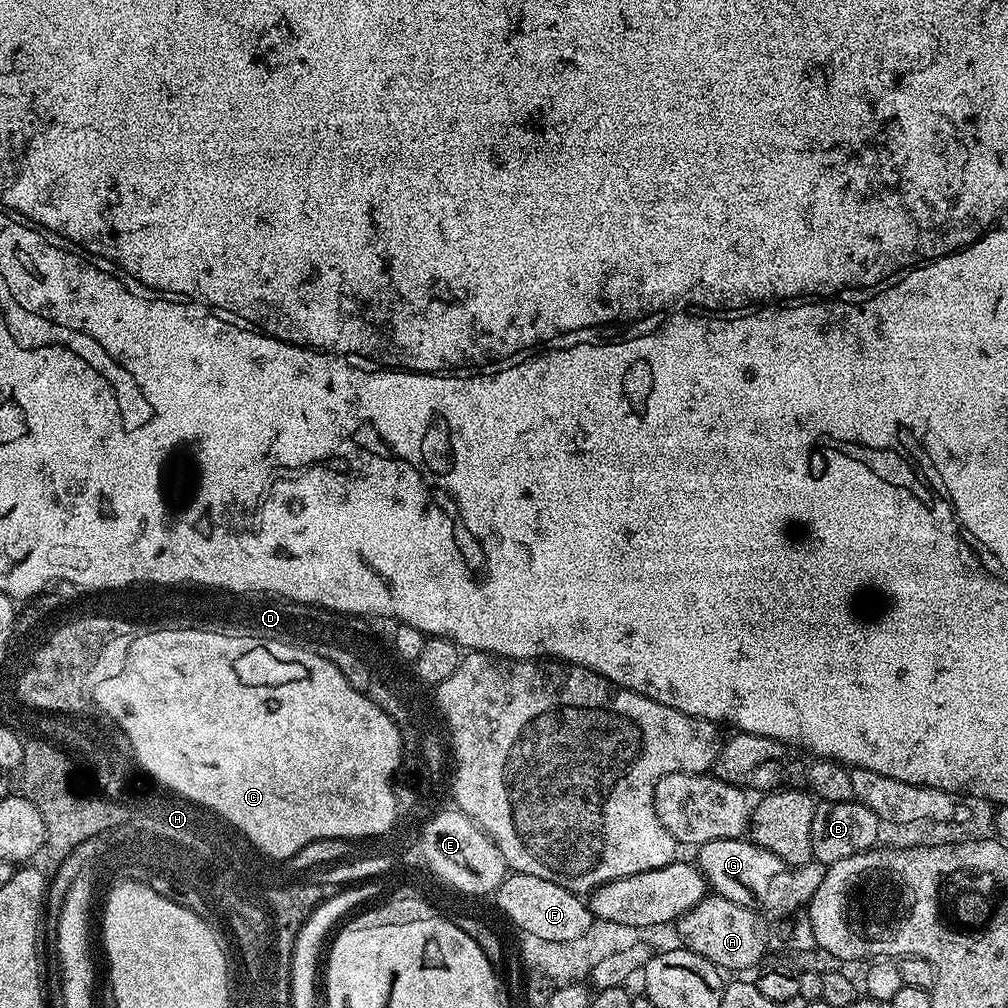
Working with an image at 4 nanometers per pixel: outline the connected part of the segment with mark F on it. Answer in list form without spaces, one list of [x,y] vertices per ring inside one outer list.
[[[512,872],[501,882],[503,892],[500,892],[498,905],[503,905],[505,912],[512,916],[524,928],[531,929],[541,938],[554,942],[569,942],[574,938],[582,938],[590,930],[594,917],[592,909],[584,904],[579,895],[554,882],[546,882],[546,878],[534,878],[534,874]]]

